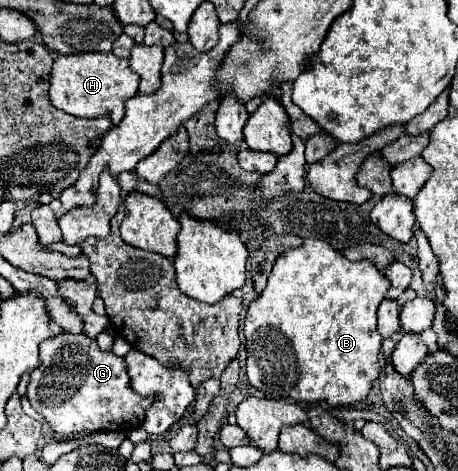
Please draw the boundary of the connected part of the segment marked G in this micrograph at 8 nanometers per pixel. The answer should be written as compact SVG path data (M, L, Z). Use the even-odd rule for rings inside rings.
M60 332L40 344L40 360L42 364L32 372L26 396L32 408L42 414L50 428L60 436L74 438L100 430L124 432L142 426L152 398L140 398L140 394L134 394L122 356L116 356L112 350L100 350L96 340L88 338L84 332Z

